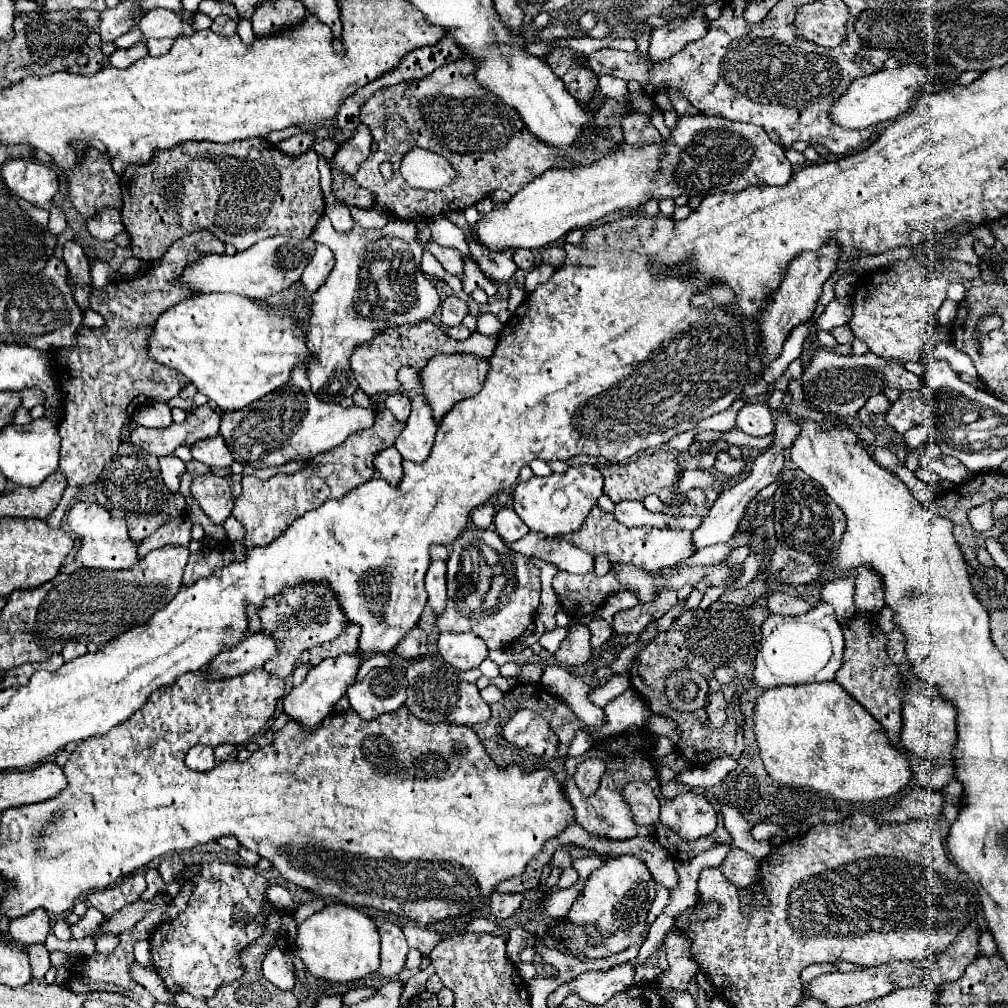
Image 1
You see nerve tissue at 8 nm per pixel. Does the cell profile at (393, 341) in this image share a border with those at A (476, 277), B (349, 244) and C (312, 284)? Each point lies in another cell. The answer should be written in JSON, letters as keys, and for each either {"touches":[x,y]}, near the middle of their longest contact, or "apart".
{"A":"apart","B":{"touches":[370,339]},"C":"apart"}

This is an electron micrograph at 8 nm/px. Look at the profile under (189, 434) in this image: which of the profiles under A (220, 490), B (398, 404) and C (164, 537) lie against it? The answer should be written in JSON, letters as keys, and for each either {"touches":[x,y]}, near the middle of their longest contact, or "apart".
{"A":"apart","B":"apart","C":"apart"}

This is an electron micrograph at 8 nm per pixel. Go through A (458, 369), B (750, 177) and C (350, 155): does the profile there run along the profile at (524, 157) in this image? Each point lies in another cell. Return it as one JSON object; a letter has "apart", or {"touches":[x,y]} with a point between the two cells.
{"A":"apart","B":{"touches":[536,177]},"C":{"touches":[368,130]}}

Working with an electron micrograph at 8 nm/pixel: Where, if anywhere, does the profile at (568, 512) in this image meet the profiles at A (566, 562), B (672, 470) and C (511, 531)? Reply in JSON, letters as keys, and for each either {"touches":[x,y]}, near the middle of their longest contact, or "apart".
{"A":{"touches":[541,534]},"B":{"touches":[602,477]},"C":{"touches":[521,519]}}

